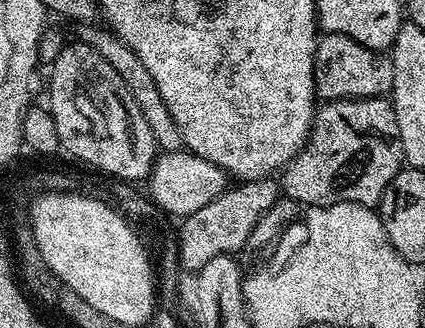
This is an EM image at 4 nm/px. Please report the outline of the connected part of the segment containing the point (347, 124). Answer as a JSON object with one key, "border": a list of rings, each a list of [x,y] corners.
{"border":[[[390,99],[328,100],[315,113],[307,145],[281,169],[281,192],[307,208],[327,204],[378,205],[389,182],[404,167],[403,147]]]}

